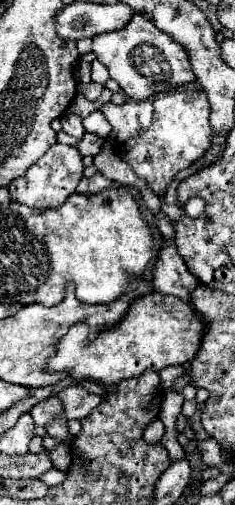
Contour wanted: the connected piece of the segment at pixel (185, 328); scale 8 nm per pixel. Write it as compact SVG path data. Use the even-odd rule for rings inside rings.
M151 293L135 299L129 307L129 313L125 315L125 321L121 321L107 333L103 331L89 345L85 345L89 327L85 323L73 325L61 339L55 357L49 359L47 367L49 371L67 371L69 375L79 379L93 377L103 385L115 385L123 379L139 377L145 369L161 371L171 365L189 363L201 347L205 327L207 321L195 311L193 305L177 297Z

